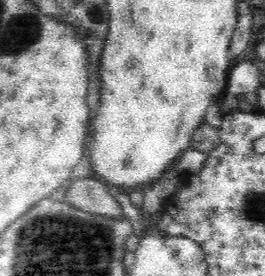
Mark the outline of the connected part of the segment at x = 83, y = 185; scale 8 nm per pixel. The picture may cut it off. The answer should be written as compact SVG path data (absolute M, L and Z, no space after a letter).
M87 177L64 185L63 193L74 207L84 211L119 218L125 216L120 204L110 194L109 187L94 177Z

